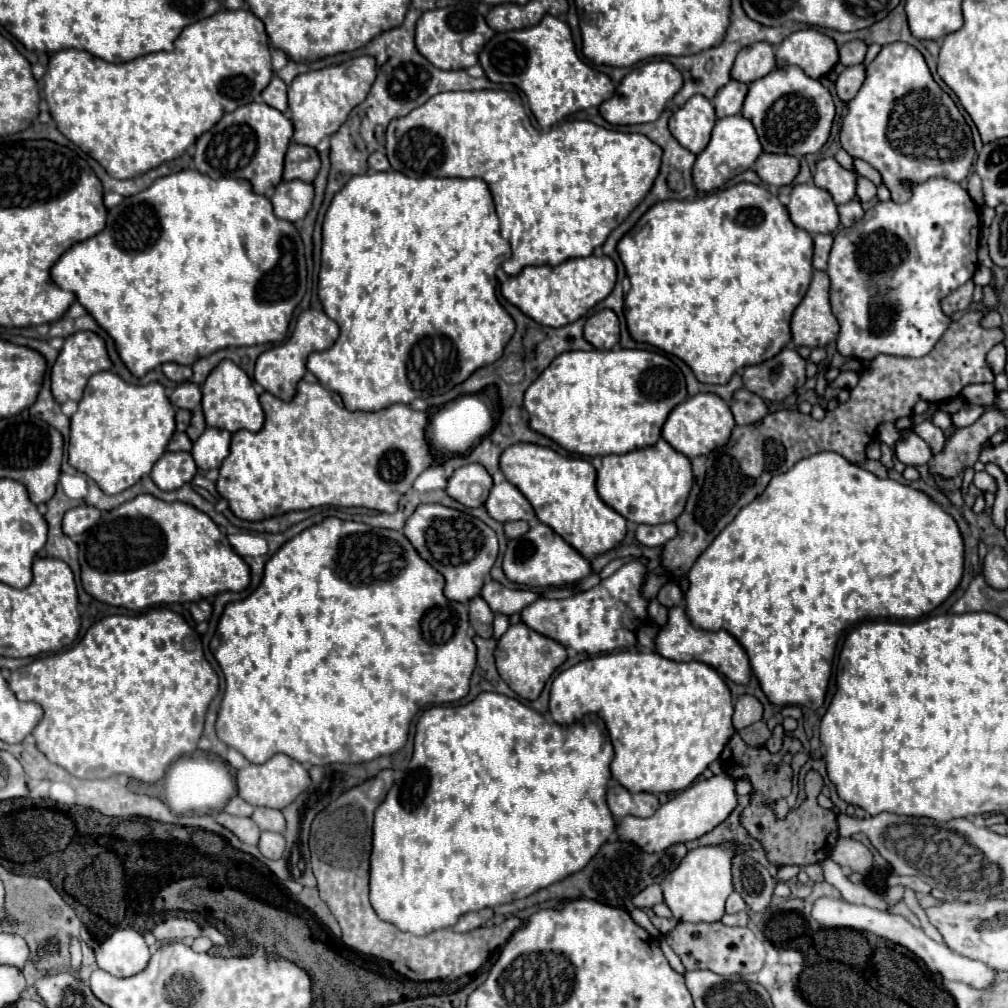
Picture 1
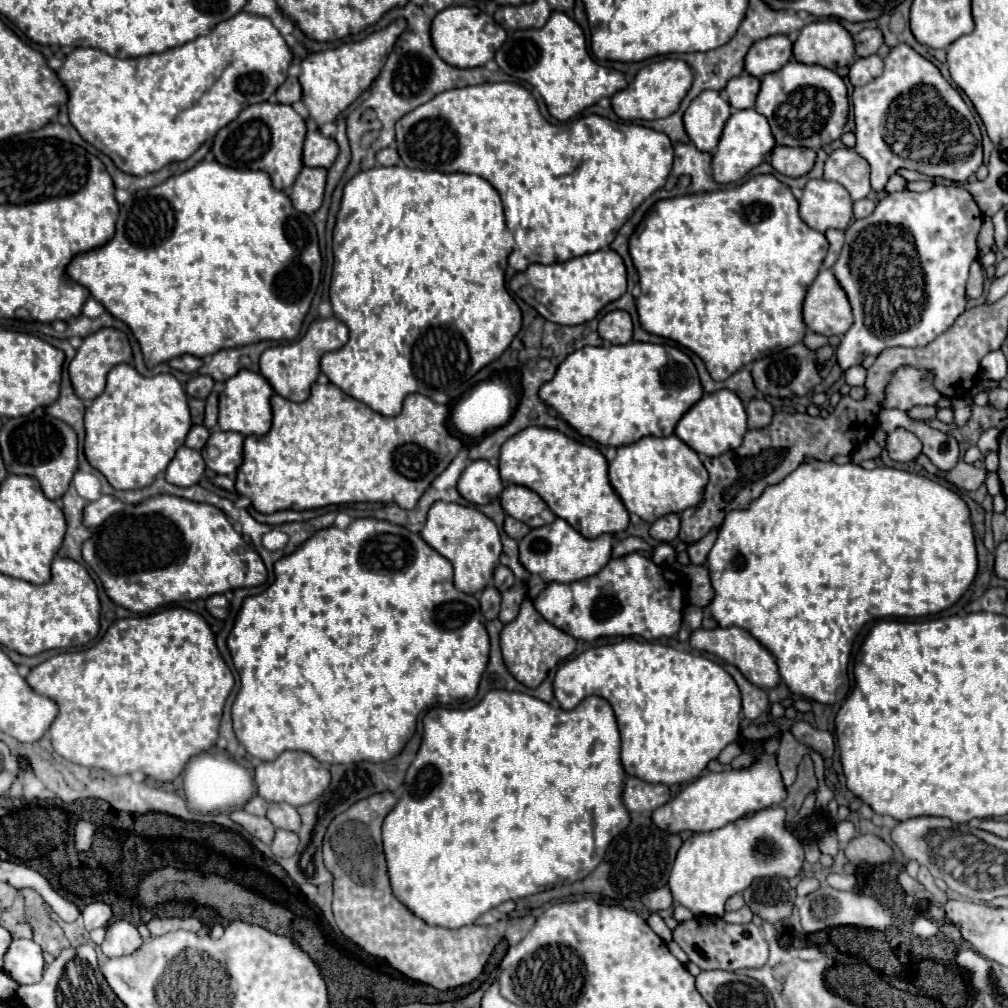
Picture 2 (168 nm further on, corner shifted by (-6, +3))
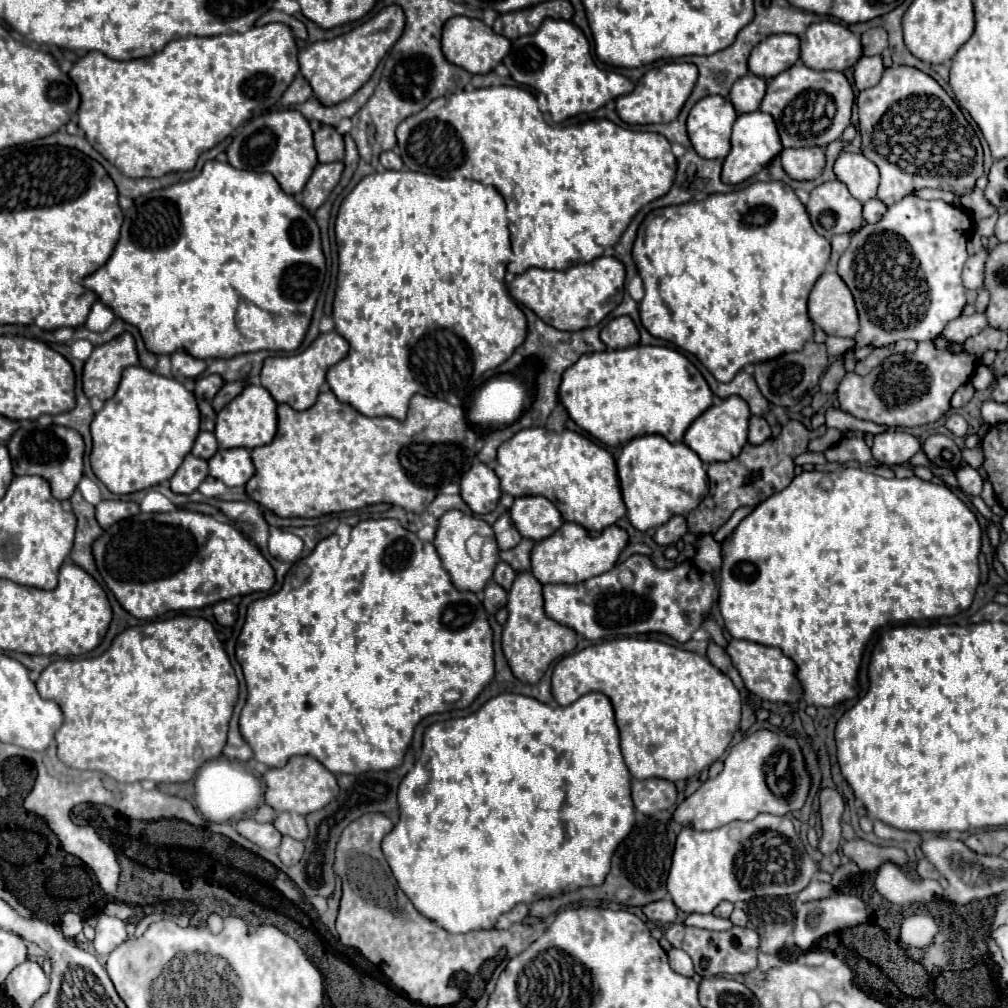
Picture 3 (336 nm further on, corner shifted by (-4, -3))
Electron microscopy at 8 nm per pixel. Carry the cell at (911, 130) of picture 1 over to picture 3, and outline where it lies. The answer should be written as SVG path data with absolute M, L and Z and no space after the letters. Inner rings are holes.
M890 66L884 70L882 80L856 98L862 154L872 160L880 170L880 186L876 198L886 206L898 202L916 188L940 188L954 194L972 192L976 180L982 176L982 146L974 128L966 122L958 104L946 90L928 74L912 66Z

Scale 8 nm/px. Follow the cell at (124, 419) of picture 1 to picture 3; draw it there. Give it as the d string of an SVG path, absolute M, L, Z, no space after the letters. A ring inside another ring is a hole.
M128 366L122 372L116 394L96 412L92 432L90 466L112 494L132 494L168 480L200 430L196 398L176 378L160 376L142 366Z

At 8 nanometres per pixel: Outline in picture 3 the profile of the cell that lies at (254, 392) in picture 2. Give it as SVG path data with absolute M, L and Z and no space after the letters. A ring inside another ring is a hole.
M244 386L244 390L228 402L216 418L216 430L214 430L220 448L256 448L270 444L276 434L276 402L270 396L270 392L264 386Z

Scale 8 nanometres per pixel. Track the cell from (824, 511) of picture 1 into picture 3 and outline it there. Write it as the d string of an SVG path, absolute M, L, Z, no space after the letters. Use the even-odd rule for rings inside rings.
M840 468L834 472L802 472L794 476L794 480L780 492L772 494L772 498L758 504L752 514L748 514L734 532L722 542L722 566L718 576L718 610L724 620L726 630L732 638L750 640L764 646L780 648L788 658L796 664L796 678L804 688L804 702L812 706L834 706L838 702L854 698L856 692L856 676L862 660L862 650L872 636L872 632L890 622L906 622L906 620L928 620L954 616L966 610L972 604L974 590L980 580L978 554L980 554L980 526L974 512L948 488L932 481L912 478L882 478L872 472L864 472L860 468ZM822 478L832 480L832 488L822 488Z

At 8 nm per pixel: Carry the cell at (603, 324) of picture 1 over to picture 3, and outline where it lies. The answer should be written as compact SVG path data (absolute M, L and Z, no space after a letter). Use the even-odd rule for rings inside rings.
M618 316L602 328L600 338L610 350L622 350L622 348L638 344L640 334L630 316Z

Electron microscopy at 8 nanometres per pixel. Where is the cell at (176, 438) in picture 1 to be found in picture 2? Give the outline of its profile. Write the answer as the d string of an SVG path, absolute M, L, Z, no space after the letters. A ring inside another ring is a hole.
M194 426L186 438L186 446L188 448L194 448L194 450L202 450L206 440L210 436L210 430L206 426Z

